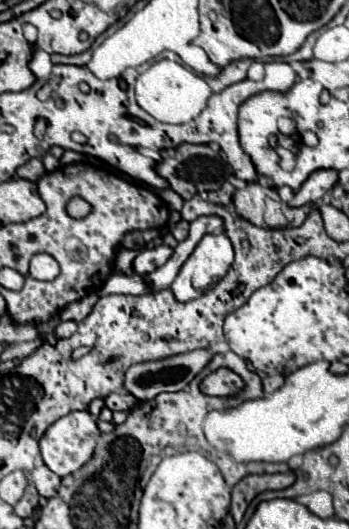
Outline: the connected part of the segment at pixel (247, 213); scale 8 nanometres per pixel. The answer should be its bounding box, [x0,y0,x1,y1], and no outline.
[232,182,280,228]

